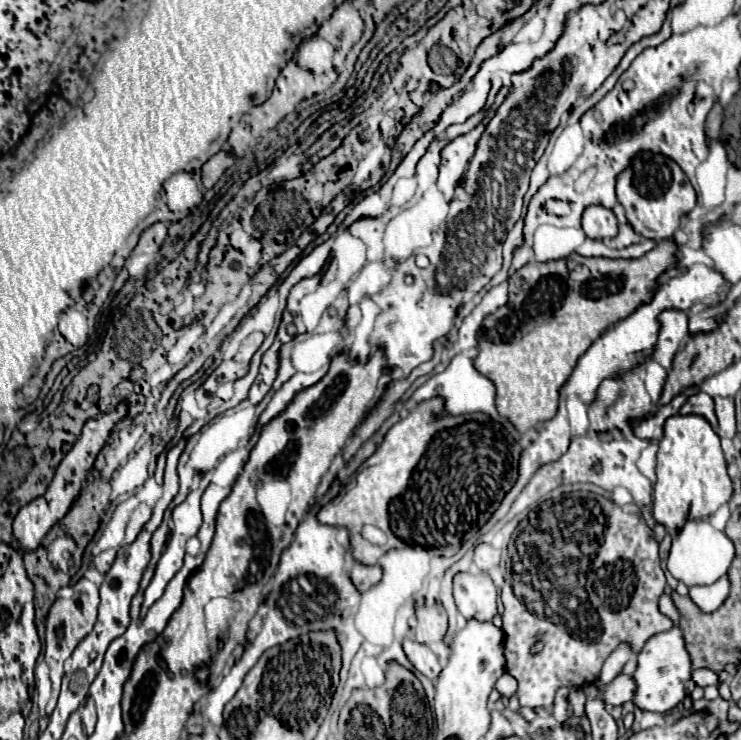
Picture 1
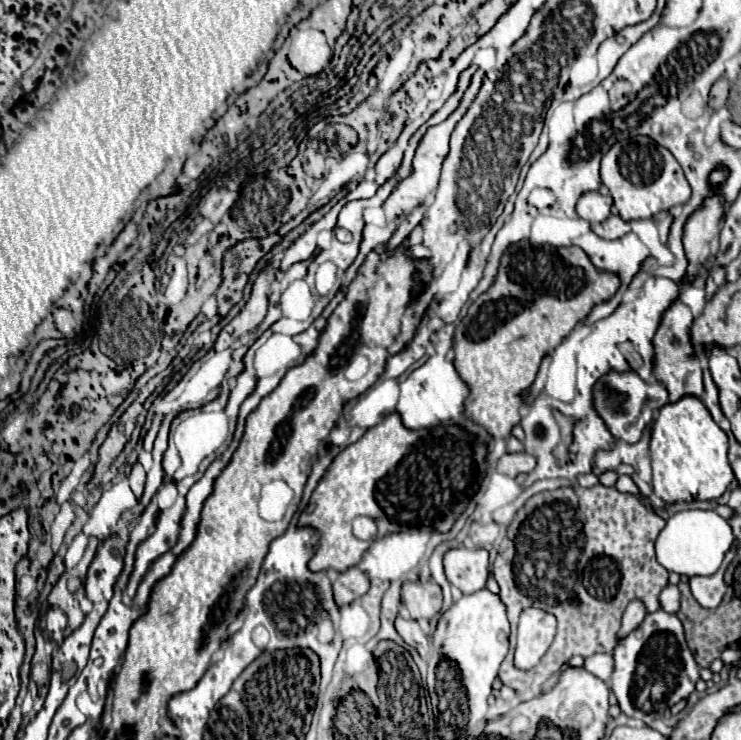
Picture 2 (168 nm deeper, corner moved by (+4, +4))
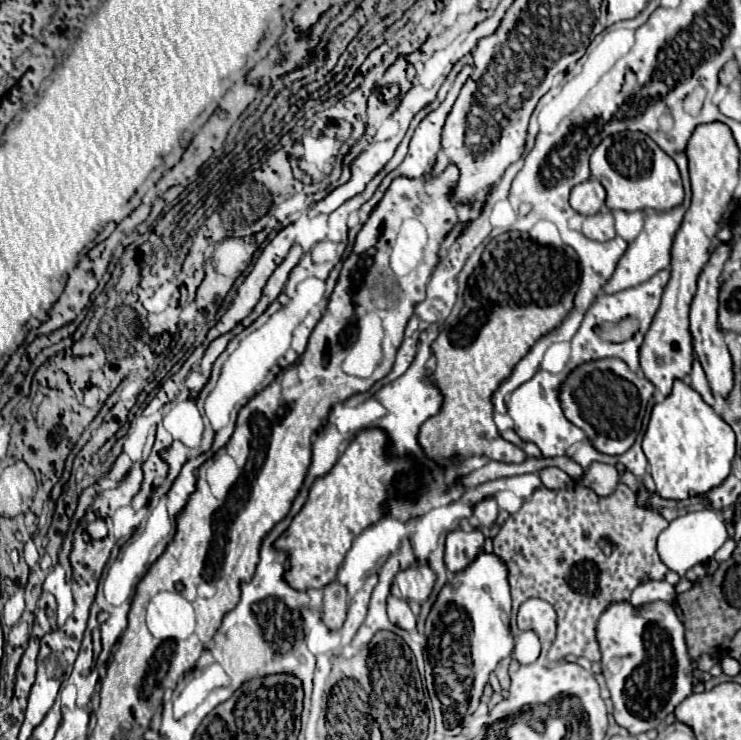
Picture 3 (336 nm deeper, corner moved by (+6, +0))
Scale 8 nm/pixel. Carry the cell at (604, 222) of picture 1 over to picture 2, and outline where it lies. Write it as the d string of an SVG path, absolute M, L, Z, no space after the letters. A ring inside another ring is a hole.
M586 192L580 196L576 204L578 216L590 224L604 222L610 216L610 210L612 210L612 198L600 192Z

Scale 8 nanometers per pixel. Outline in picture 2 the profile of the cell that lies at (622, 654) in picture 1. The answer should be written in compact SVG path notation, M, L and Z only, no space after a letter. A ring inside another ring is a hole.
M638 600L630 602L628 608L626 608L626 612L624 612L624 616L622 616L622 626L620 626L616 638L618 640L626 638L632 630L636 630L636 626L640 626L640 622L644 620L644 616L646 616L646 610L644 610L642 602L638 602Z

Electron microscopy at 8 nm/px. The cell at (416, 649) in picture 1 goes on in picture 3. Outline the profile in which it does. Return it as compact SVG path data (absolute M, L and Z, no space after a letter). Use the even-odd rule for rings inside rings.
M390 594L386 606L388 606L388 616L396 626L400 626L404 630L416 628L416 616L414 616L414 612L410 610L410 604L404 598L396 598L396 596Z

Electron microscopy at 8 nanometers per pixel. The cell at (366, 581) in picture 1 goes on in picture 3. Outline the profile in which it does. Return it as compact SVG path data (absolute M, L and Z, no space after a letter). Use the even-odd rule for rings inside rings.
M330 582L324 586L324 602L322 602L322 622L328 630L336 632L342 628L348 610L346 588L340 582Z

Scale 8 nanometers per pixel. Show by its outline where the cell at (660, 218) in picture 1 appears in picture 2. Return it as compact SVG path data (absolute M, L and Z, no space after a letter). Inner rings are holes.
M636 136L626 142L616 142L602 158L600 166L602 184L610 190L614 206L622 220L648 220L662 210L670 210L676 204L686 204L690 198L690 186L684 172L670 150L658 146L648 136Z

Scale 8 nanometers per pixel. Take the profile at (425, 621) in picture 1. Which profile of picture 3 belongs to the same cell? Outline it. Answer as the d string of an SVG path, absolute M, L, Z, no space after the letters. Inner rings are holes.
M428 564L422 568L410 566L396 574L396 582L398 582L398 586L393 586L391 589L393 596L422 604L434 588L436 574Z

